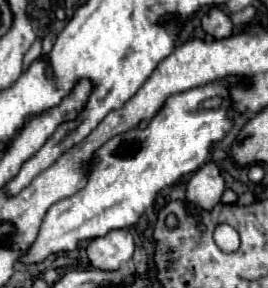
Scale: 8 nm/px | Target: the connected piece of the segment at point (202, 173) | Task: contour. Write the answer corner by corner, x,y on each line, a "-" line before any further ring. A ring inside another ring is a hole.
206,162
190,178
186,186
186,198
202,210
212,210
220,202
224,188
226,184
220,174
220,168
214,162

